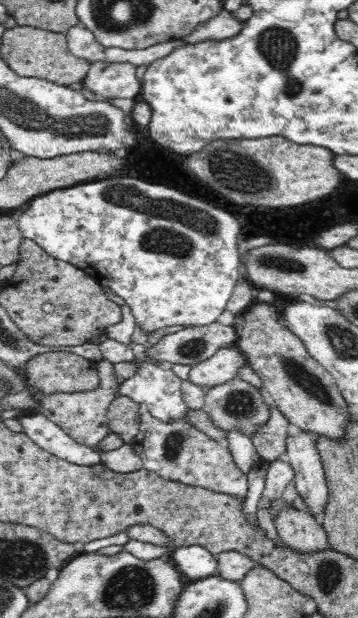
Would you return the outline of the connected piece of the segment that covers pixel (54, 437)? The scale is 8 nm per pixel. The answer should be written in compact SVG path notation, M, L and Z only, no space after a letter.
M36 412L20 420L24 433L52 455L76 465L93 466L101 463L98 449L78 443L43 414Z

